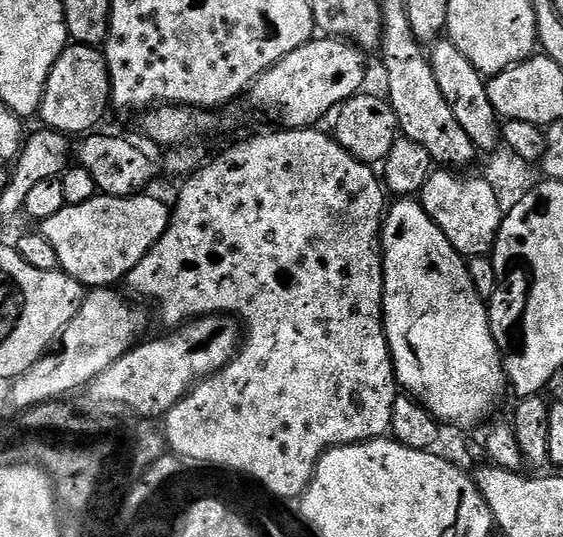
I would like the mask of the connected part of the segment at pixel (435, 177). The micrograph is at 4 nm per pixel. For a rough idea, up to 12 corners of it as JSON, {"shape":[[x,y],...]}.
{"shape":[[435,168],[420,200],[466,259],[494,248],[504,212],[485,176]]}

